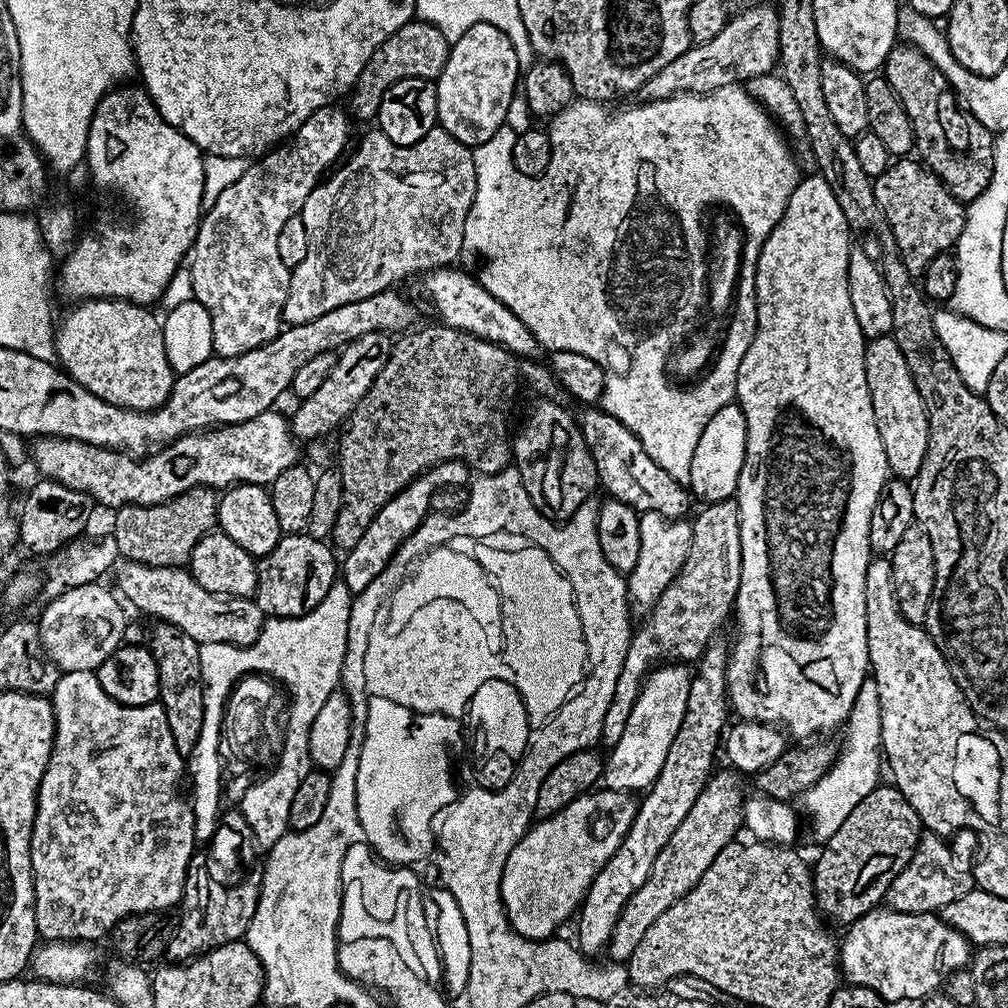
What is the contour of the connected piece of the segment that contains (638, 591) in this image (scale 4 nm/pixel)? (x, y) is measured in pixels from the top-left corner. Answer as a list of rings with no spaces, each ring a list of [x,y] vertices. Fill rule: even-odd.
[[[645,512],[640,516],[640,545],[638,546],[638,562],[634,562],[634,570],[627,573],[628,598],[633,605],[643,610],[651,609],[656,599],[670,586],[670,582],[678,574],[682,562],[686,562],[686,554],[690,550],[692,526],[687,519],[668,520],[657,512]]]

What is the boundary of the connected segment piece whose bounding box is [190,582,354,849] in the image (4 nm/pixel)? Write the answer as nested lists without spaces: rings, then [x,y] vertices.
[[[337,582],[330,586],[330,594],[314,606],[304,616],[285,616],[283,618],[268,618],[264,621],[264,628],[260,631],[260,637],[250,646],[239,648],[233,644],[201,644],[200,661],[202,662],[202,678],[204,679],[204,717],[202,718],[202,734],[198,738],[198,746],[193,750],[190,757],[190,776],[192,772],[192,792],[190,803],[192,813],[196,821],[194,822],[194,834],[197,841],[207,842],[211,840],[214,825],[217,823],[214,818],[216,808],[216,733],[220,722],[222,701],[224,695],[230,690],[230,685],[238,680],[239,672],[244,672],[244,668],[268,668],[268,672],[276,672],[276,676],[284,676],[284,681],[295,699],[296,710],[296,732],[292,736],[292,741],[288,744],[288,753],[284,755],[284,764],[280,766],[280,772],[268,780],[268,784],[260,784],[260,788],[252,788],[248,792],[248,800],[244,800],[244,808],[239,813],[241,817],[250,820],[257,820],[254,840],[257,845],[265,849],[272,848],[278,838],[282,838],[285,832],[289,831],[288,819],[290,818],[290,802],[294,799],[295,792],[298,791],[298,782],[309,767],[308,743],[310,742],[310,726],[314,726],[314,717],[318,715],[318,710],[322,710],[326,698],[337,691],[342,674],[342,662],[348,649],[348,623],[350,622],[350,610],[352,609],[352,598],[354,593],[348,589],[343,582]]]

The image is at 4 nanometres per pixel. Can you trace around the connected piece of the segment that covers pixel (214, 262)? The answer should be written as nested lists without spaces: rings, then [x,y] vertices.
[[[332,107],[314,110],[314,114],[310,114],[308,121],[291,139],[249,163],[246,174],[242,174],[234,186],[226,186],[226,190],[218,194],[218,202],[214,202],[214,206],[207,208],[200,217],[200,226],[196,229],[196,240],[190,253],[190,271],[194,282],[192,295],[199,304],[206,306],[206,310],[210,310],[212,351],[217,356],[246,354],[270,342],[282,330],[292,273],[278,255],[278,233],[286,222],[290,222],[290,218],[300,215],[306,198],[310,198],[317,184],[321,183],[325,175],[324,167],[332,163],[335,165],[341,159],[340,151],[348,140],[350,116],[345,109],[344,113],[342,109]]]

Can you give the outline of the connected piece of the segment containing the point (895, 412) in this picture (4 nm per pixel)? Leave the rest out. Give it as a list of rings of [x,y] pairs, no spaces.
[[[890,334],[873,336],[865,343],[864,361],[866,362],[866,386],[870,390],[870,402],[874,406],[874,422],[882,438],[882,450],[886,450],[891,475],[896,478],[915,478],[926,458],[928,411],[924,409],[918,386],[914,386],[910,366],[906,366],[906,358],[902,358],[902,350],[898,350],[898,342]]]

